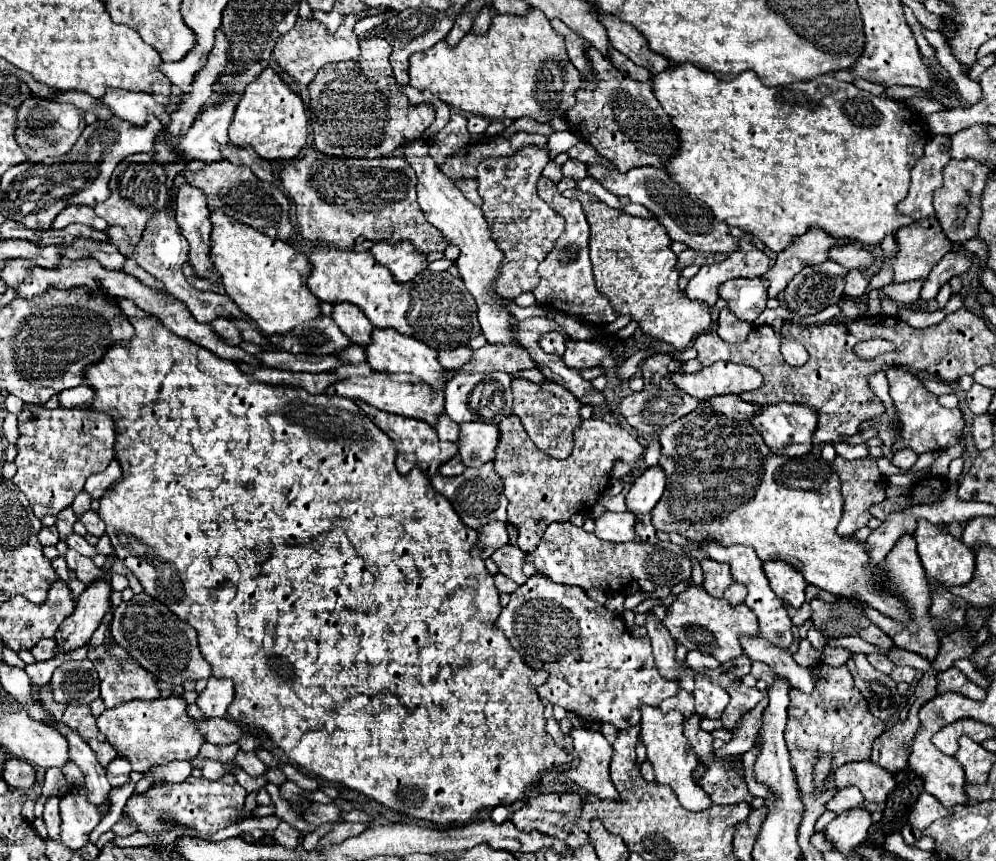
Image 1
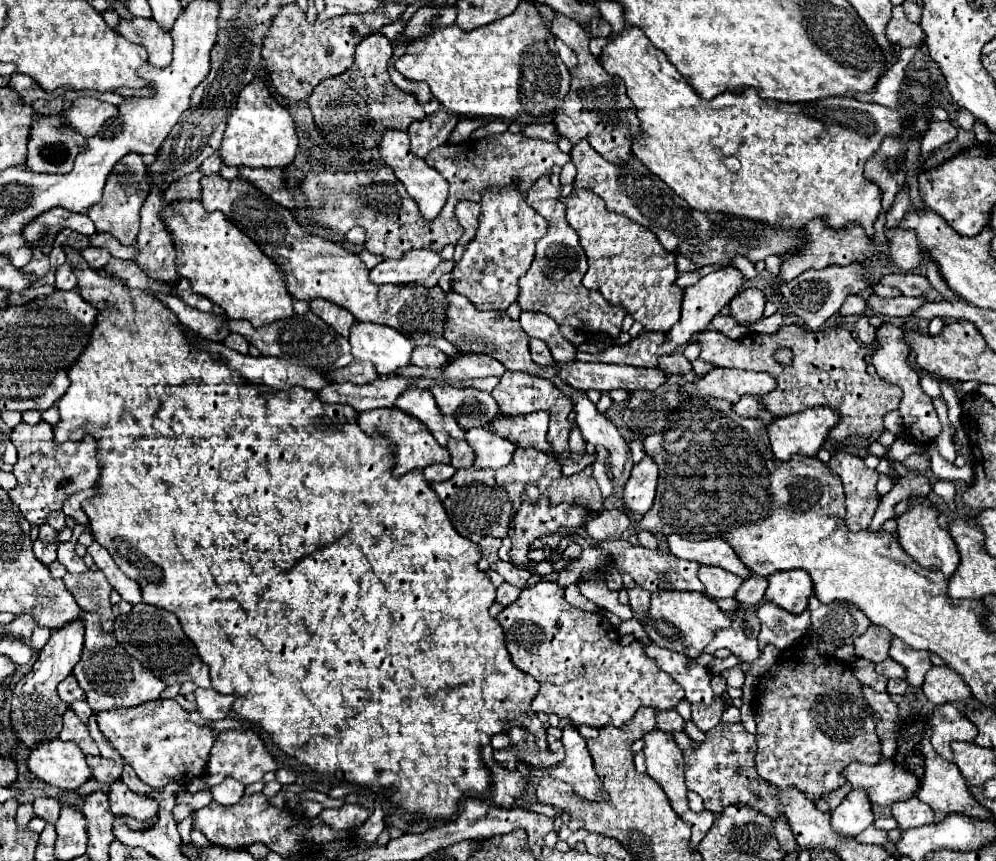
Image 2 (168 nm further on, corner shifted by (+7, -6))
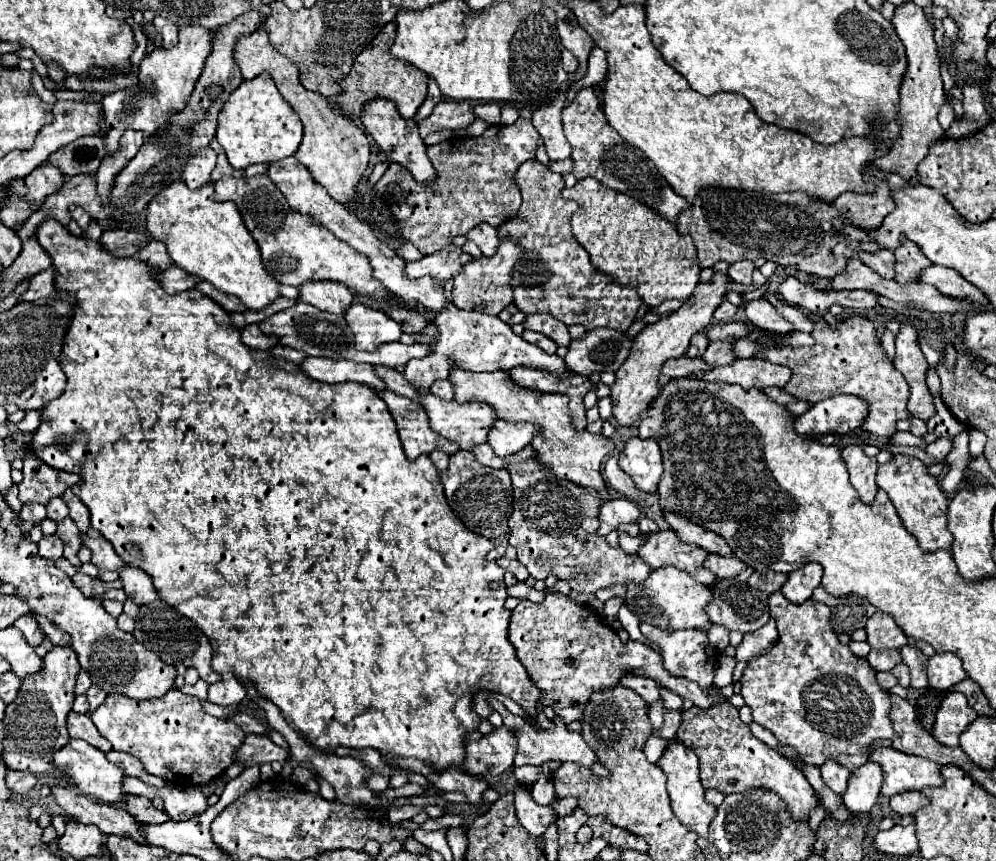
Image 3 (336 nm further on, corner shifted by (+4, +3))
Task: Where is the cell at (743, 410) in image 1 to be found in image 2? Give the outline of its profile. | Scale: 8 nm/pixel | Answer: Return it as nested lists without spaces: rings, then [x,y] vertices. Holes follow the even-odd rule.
[[[742,396],[736,404],[732,404],[732,410],[744,418],[760,418],[766,426],[772,422],[772,414],[770,412],[764,412],[764,408],[760,408],[758,404],[758,398],[754,396]]]

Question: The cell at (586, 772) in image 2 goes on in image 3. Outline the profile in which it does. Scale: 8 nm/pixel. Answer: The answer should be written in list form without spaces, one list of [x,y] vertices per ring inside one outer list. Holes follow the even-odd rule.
[[[489,697],[487,703],[489,703],[497,713],[501,713],[503,725],[505,725],[507,729],[515,731],[515,737],[517,737],[517,741],[519,741],[517,755],[515,755],[515,765],[543,765],[545,761],[555,759],[555,761],[575,761],[575,763],[591,769],[591,765],[597,761],[597,759],[595,759],[595,753],[587,747],[587,743],[583,743],[583,737],[581,737],[579,733],[567,731],[565,723],[559,723],[557,719],[553,719],[549,729],[537,729],[537,727],[529,725],[525,719],[515,717],[513,713],[509,713],[509,711],[505,709],[505,705],[503,705],[501,701],[497,701],[495,697]]]

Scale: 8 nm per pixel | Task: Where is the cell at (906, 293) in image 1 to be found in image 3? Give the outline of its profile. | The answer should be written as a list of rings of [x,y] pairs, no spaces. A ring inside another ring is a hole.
[[[879,249],[875,253],[859,251],[859,259],[867,267],[871,267],[873,271],[877,271],[881,277],[893,279],[893,275],[895,275],[895,255],[893,255],[893,251],[887,251],[887,249]]]

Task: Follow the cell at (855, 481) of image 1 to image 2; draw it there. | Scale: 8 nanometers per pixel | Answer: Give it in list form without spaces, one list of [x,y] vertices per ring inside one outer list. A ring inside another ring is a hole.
[[[838,452],[828,462],[830,470],[842,478],[846,494],[846,528],[850,532],[866,530],[872,522],[880,496],[876,492],[878,472],[868,470],[864,460],[846,452]]]

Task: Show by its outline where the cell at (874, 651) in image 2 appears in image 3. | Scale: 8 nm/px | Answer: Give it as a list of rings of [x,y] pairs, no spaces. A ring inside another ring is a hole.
[[[877,611],[865,625],[867,643],[875,649],[901,649],[907,645],[907,635],[897,627],[889,613]]]

